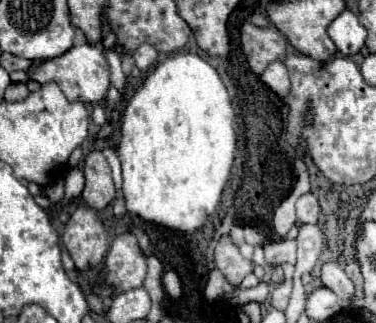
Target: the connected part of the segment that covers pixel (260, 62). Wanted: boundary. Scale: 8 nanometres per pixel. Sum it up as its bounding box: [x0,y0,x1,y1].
[241,22,287,74]

